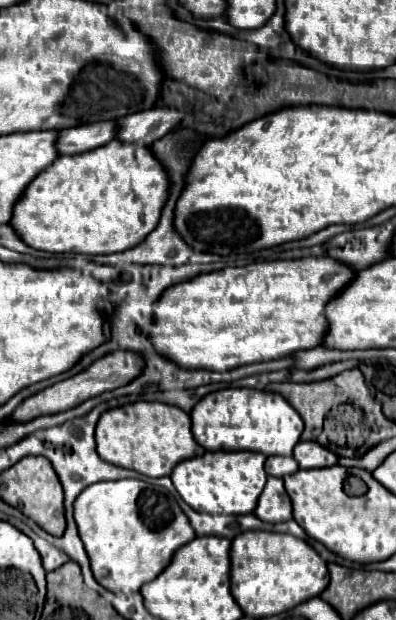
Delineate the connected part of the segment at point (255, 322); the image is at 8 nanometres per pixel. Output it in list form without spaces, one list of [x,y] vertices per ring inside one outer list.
[[[305,257],[293,261],[251,263],[247,267],[227,267],[213,273],[201,273],[189,281],[181,281],[163,291],[155,301],[153,327],[147,335],[149,343],[161,357],[181,369],[231,371],[241,365],[271,361],[267,357],[287,357],[299,349],[311,349],[323,341],[323,305],[331,293],[337,293],[351,281],[353,271],[329,257]]]

